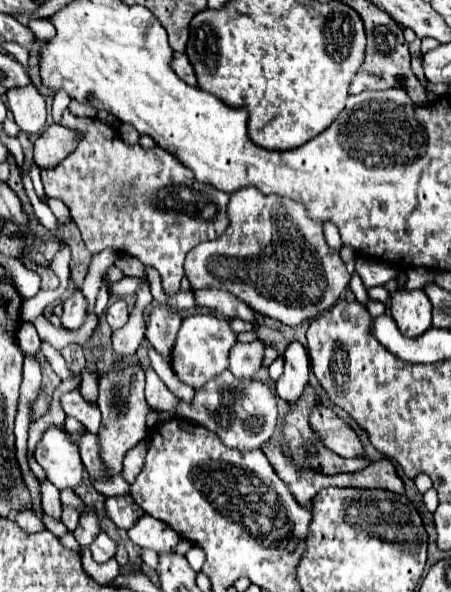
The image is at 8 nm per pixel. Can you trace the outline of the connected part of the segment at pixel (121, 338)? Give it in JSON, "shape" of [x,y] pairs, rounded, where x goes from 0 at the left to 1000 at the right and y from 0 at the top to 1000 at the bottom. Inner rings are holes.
{"shape":[[[330,486],[310,490],[304,495],[299,522],[295,522],[282,549],[246,566],[246,586],[251,586],[251,596],[255,596],[259,610],[277,610],[286,600],[295,600],[304,593],[304,586],[313,583],[313,576],[322,573],[317,522],[330,515],[335,507],[337,498]]]}

